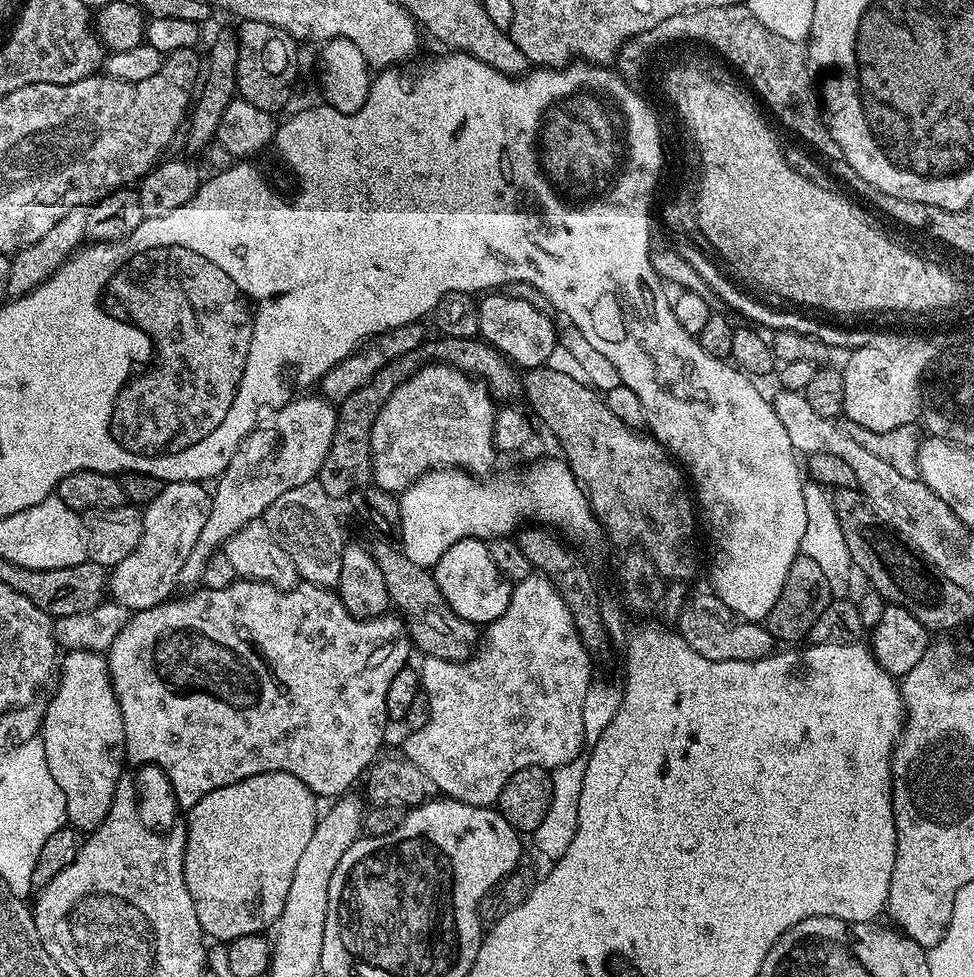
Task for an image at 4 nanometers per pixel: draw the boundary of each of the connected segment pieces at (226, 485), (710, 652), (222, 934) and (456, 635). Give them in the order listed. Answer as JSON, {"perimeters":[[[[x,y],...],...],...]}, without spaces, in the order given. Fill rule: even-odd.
{"perimeters":[[[[304,394],[289,404],[275,409],[272,421],[263,428],[257,426],[240,443],[228,469],[215,481],[211,493],[212,509],[194,550],[180,571],[179,583],[199,585],[208,562],[223,549],[227,541],[240,532],[251,520],[259,520],[268,508],[286,490],[313,483],[319,477],[326,458],[332,452],[332,443],[338,427],[338,412],[319,394]]],[[[706,592],[683,603],[683,610],[678,620],[678,631],[690,647],[702,658],[710,661],[756,661],[772,654],[776,641],[767,627],[757,621],[742,620],[735,617],[733,611],[715,593]]],[[[267,772],[222,786],[222,790],[206,794],[202,802],[187,809],[184,877],[186,890],[190,890],[194,902],[194,914],[198,914],[205,937],[212,939],[213,936],[216,942],[231,942],[246,934],[267,933],[275,925],[286,906],[286,894],[290,894],[298,858],[302,858],[310,843],[310,834],[316,829],[316,804],[318,797],[294,778],[294,774]]],[[[380,543],[384,544],[375,545],[374,548],[378,570],[382,570],[382,578],[386,578],[386,590],[392,604],[400,607],[399,611],[406,617],[413,645],[419,651],[421,648],[424,656],[447,660],[468,659],[481,643],[481,629],[454,612],[450,602],[446,602],[442,596],[442,590],[438,590],[436,577],[429,569],[418,566],[418,562],[410,562],[410,558],[406,558],[406,554],[395,543]]]]}

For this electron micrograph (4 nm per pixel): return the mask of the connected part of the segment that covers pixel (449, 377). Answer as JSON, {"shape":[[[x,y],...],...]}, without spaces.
{"shape":[[[428,362],[396,387],[381,405],[370,424],[370,451],[372,454],[372,480],[382,492],[405,492],[419,476],[437,468],[467,470],[477,478],[489,475],[492,459],[498,456],[493,441],[497,422],[498,404],[483,380],[473,379],[465,369],[447,362]]]}

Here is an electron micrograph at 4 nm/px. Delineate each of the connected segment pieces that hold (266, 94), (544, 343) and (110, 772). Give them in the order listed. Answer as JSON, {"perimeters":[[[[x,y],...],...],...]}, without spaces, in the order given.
{"perimeters":[[[[245,20],[239,25],[236,32],[238,42],[238,62],[236,63],[236,90],[246,102],[258,106],[258,110],[279,113],[279,108],[284,108],[288,104],[288,99],[292,96],[292,83],[296,80],[296,48],[297,41],[292,36],[278,26],[270,26],[270,22],[254,22]]],[[[488,294],[479,301],[480,305],[480,336],[484,343],[491,344],[493,348],[504,356],[508,357],[513,365],[522,370],[531,370],[533,368],[543,368],[547,365],[550,358],[550,352],[558,344],[558,328],[554,323],[553,317],[541,314],[534,310],[534,306],[529,306],[527,302],[522,302],[522,298],[510,298],[503,294]]],[[[68,652],[65,657],[58,672],[60,685],[56,688],[56,697],[43,711],[42,739],[46,750],[46,766],[54,782],[62,786],[62,794],[66,794],[68,824],[81,834],[91,834],[98,826],[102,826],[106,814],[110,814],[114,790],[120,777],[126,772],[124,723],[122,710],[108,673],[107,659],[98,652]]]]}

